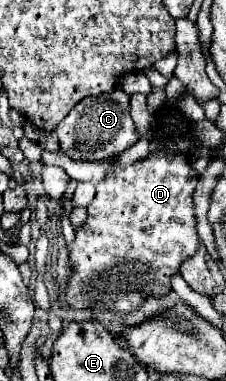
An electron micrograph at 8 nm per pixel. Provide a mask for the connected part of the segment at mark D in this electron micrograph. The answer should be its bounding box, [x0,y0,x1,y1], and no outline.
[67,152,197,312]

